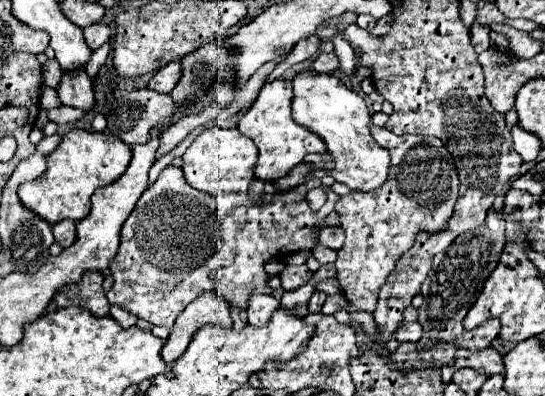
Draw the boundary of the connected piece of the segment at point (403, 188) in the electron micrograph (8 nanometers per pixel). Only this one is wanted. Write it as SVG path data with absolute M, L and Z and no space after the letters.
M371 125L371 135L381 147L391 153L391 167L387 181L373 193L355 195L349 193L353 207L347 197L341 197L335 211L341 215L341 227L345 229L345 243L337 251L337 279L345 297L359 309L373 313L377 305L379 287L393 271L395 261L407 251L419 231L439 231L453 213L457 201L457 169L451 153L443 141L425 135L395 135L387 127Z

